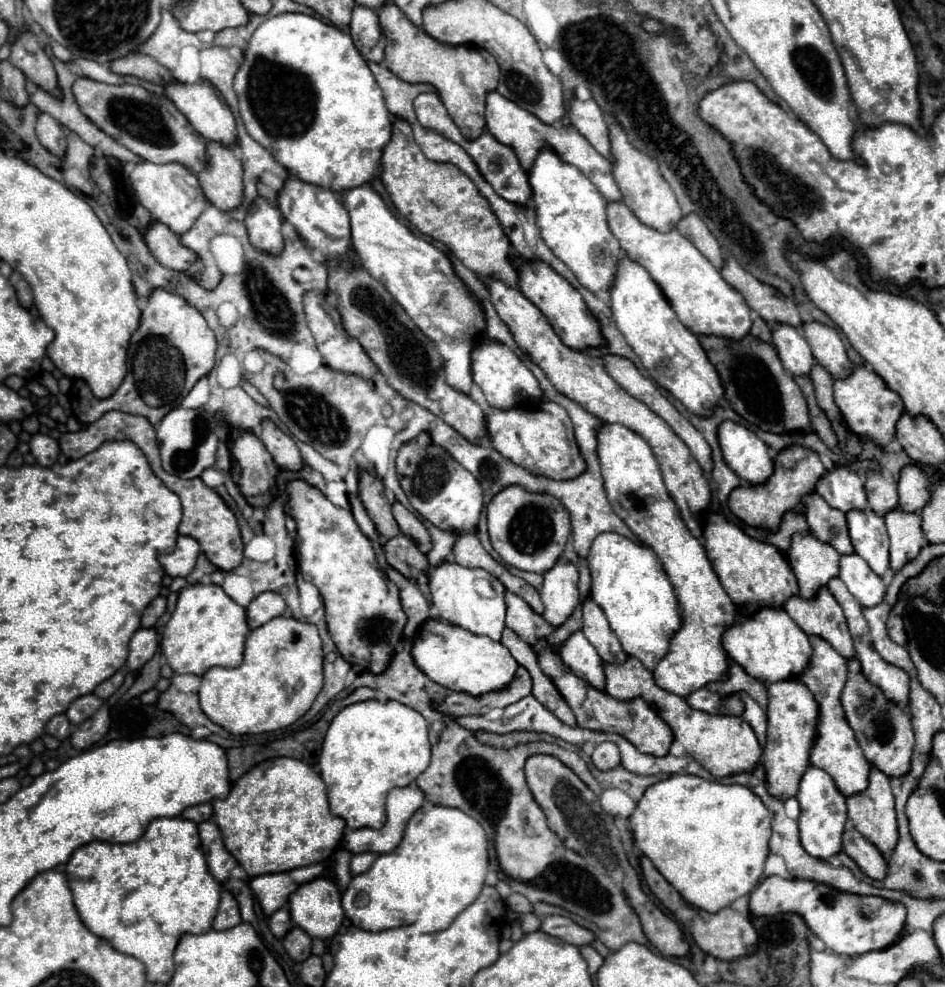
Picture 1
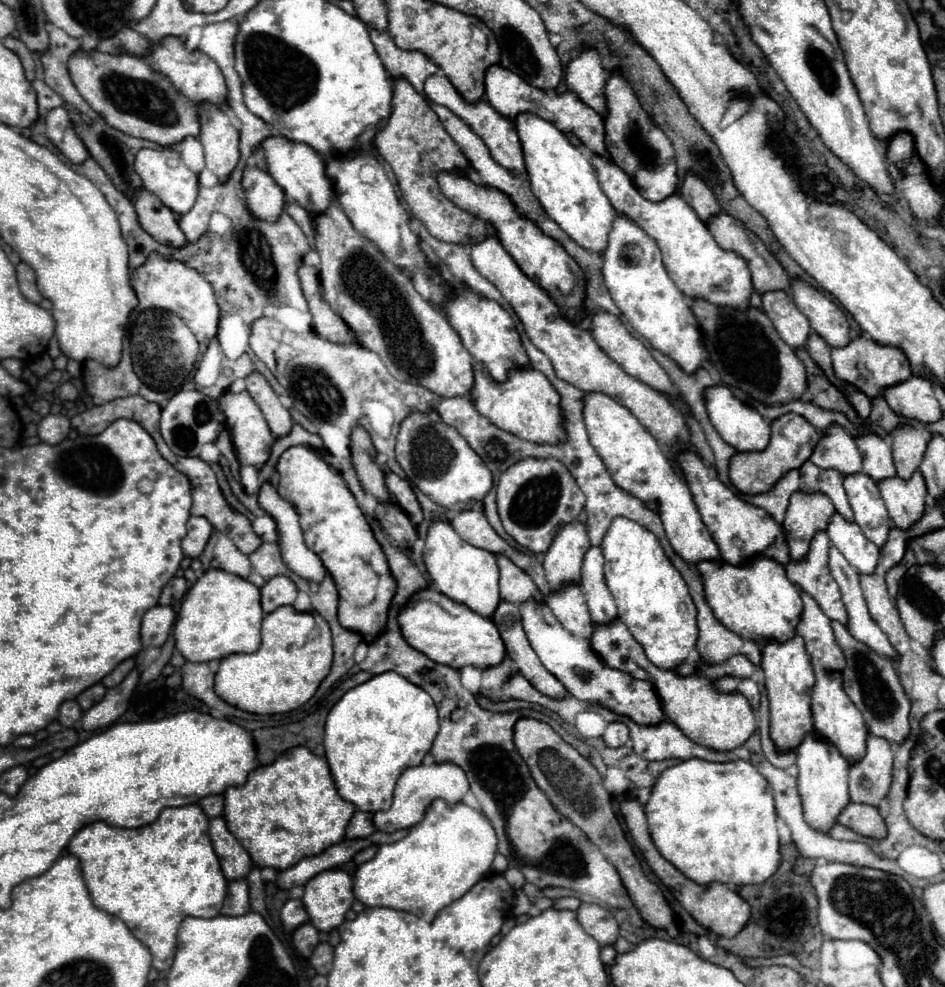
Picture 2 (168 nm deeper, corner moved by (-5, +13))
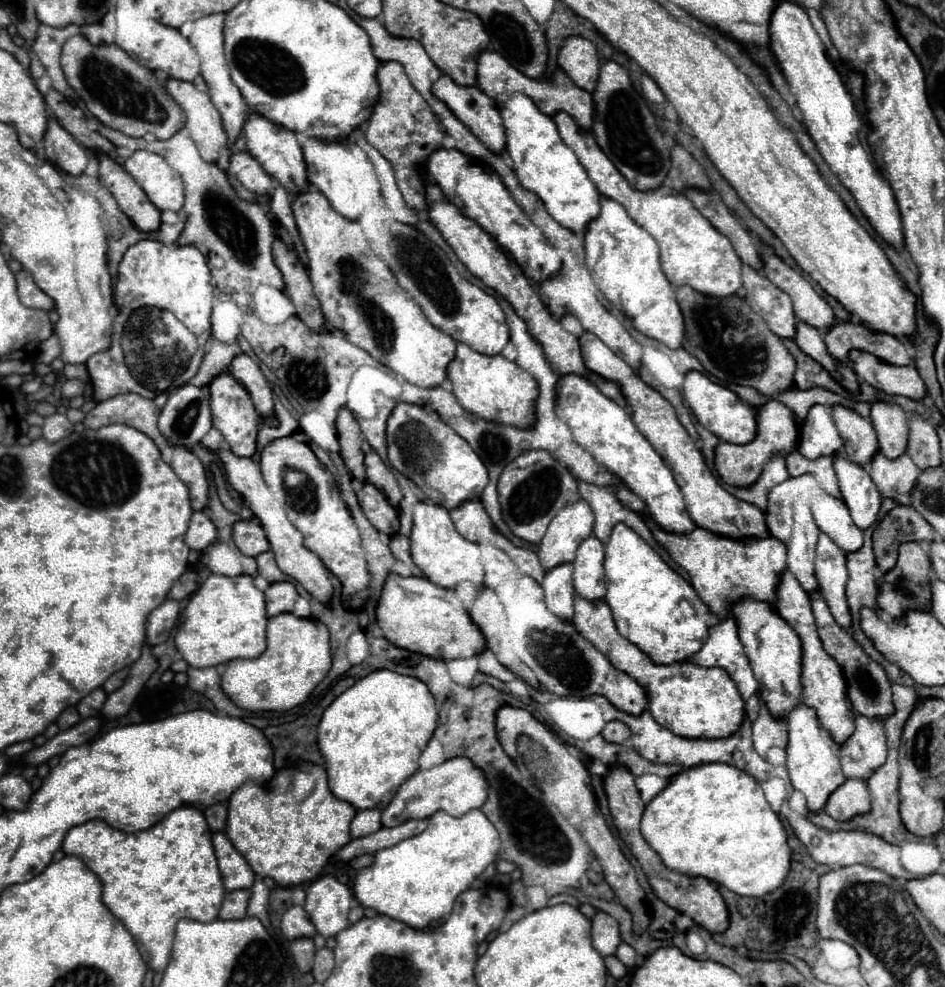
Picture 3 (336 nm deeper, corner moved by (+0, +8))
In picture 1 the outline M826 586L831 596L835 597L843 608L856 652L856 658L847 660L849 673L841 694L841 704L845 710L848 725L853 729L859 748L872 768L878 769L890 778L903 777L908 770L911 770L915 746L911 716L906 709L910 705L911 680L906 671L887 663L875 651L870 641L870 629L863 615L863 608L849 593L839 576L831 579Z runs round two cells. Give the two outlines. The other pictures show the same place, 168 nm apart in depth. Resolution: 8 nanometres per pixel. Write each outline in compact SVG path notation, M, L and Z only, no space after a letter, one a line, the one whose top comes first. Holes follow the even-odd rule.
M839 576L831 579L826 586L827 589L829 589L831 596L835 597L836 601L841 605L841 608L843 608L843 613L847 620L847 626L853 640L856 658L861 665L863 676L866 677L867 681L870 681L872 685L875 685L875 687L878 687L880 691L882 691L883 695L887 698L887 701L891 701L891 703L895 703L895 705L907 708L910 705L909 692L912 690L912 687L910 686L911 680L908 674L906 671L903 671L903 669L896 667L896 665L887 663L887 661L883 660L879 653L875 651L875 648L870 641L870 629L867 620L863 615L863 608L861 608L857 599L849 593L847 586L845 586L845 583L839 579Z
M857 658L847 660L847 666L849 673L841 694L841 704L863 756L872 768L878 769L890 778L903 777L908 770L911 770L915 746L914 729L909 711L904 706L887 701L882 691L867 681Z

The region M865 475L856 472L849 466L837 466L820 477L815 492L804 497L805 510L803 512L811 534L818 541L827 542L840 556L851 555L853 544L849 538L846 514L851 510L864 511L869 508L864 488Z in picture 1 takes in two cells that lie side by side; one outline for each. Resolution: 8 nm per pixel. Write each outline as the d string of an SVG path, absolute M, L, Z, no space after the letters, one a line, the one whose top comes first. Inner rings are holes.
M837 466L820 477L815 492L833 509L844 514L869 508L864 488L865 475L849 466Z
M817 492L804 497L803 512L811 534L818 541L827 542L840 556L851 555L853 544L849 538L846 514L828 505Z

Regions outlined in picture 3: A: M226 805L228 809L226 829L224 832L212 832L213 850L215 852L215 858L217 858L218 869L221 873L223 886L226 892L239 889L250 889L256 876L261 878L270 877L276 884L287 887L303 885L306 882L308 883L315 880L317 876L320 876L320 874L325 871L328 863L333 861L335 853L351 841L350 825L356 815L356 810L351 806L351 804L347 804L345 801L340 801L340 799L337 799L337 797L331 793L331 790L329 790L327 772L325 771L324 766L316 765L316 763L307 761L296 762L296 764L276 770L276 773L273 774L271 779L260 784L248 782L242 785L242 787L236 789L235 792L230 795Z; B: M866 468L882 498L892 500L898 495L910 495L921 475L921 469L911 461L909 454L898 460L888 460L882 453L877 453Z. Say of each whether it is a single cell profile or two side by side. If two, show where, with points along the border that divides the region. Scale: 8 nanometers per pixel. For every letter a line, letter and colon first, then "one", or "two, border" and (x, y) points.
A: two, border (224, 832), (224, 835), (242, 855), (256, 875)
B: one

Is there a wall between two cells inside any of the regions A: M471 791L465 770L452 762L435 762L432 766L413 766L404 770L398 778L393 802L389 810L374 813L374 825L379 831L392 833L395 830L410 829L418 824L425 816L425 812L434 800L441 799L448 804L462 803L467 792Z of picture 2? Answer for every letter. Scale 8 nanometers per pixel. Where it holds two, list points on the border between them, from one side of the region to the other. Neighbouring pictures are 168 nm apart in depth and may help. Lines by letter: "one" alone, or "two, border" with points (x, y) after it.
A: one

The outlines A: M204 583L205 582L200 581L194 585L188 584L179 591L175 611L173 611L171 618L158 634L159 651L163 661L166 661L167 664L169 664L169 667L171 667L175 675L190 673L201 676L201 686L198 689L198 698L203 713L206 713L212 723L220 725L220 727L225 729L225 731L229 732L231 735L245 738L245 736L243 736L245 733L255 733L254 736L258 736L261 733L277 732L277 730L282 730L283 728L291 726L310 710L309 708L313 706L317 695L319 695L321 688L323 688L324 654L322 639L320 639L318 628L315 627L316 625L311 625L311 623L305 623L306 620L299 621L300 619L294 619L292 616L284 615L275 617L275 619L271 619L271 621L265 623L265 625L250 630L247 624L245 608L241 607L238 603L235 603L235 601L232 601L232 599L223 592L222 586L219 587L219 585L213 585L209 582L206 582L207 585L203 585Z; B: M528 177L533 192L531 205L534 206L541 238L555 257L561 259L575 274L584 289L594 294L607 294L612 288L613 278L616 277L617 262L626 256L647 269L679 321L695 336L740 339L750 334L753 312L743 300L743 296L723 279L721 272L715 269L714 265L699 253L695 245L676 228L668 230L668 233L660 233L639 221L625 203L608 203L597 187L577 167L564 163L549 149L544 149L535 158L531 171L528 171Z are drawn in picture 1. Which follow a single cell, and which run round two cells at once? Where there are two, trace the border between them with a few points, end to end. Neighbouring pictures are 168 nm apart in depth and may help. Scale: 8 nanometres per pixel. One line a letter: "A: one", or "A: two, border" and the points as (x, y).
A: two, border (250, 630), (244, 640), (242, 660), (236, 666), (211, 666), (202, 676)
B: two, border (608, 203), (606, 205), (608, 228), (624, 255)

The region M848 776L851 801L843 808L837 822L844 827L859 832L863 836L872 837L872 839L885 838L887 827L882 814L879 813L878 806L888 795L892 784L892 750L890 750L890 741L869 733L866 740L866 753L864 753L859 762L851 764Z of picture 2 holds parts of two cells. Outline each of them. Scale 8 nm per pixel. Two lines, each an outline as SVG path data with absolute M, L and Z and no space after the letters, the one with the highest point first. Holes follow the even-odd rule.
M868 734L866 753L848 771L851 802L879 806L892 784L890 741Z
M851 802L843 808L837 822L872 839L885 838L885 820L878 807L870 804Z

